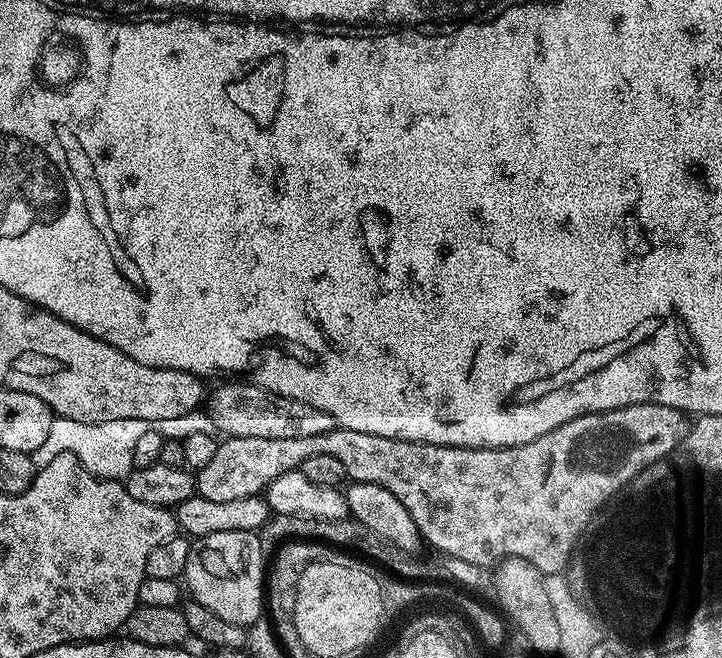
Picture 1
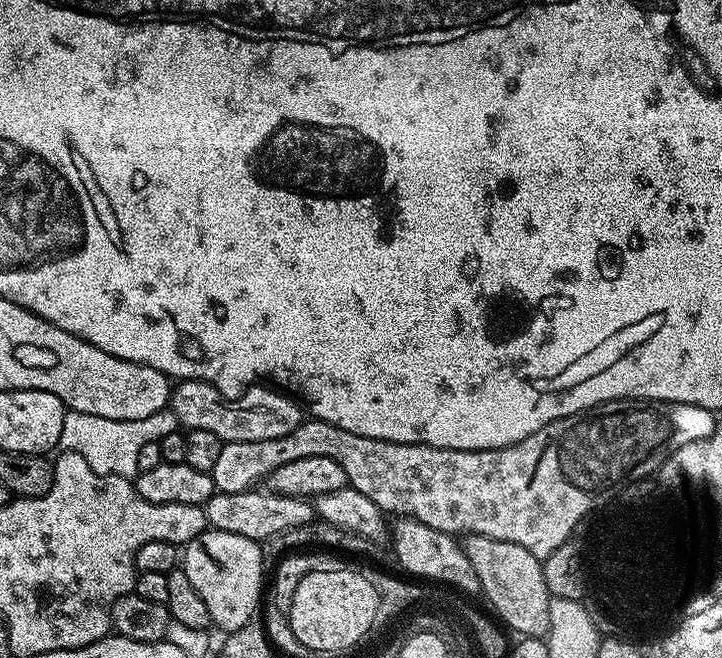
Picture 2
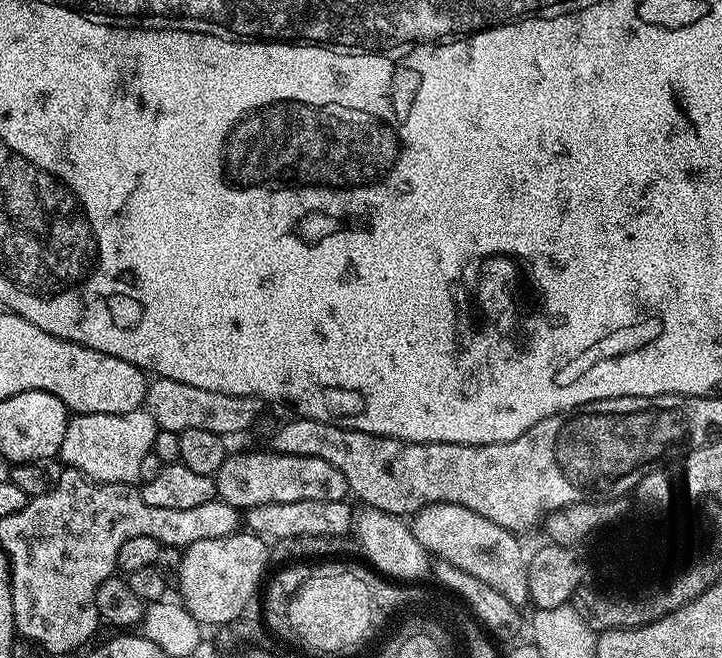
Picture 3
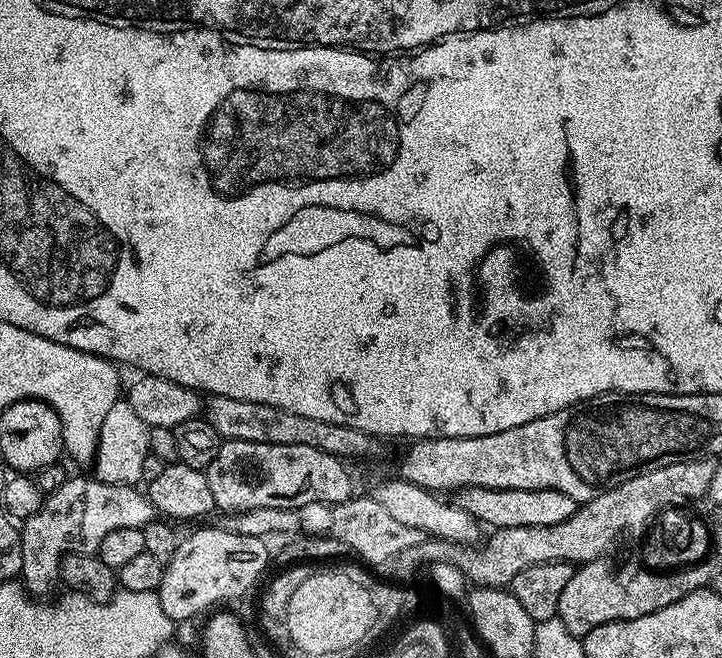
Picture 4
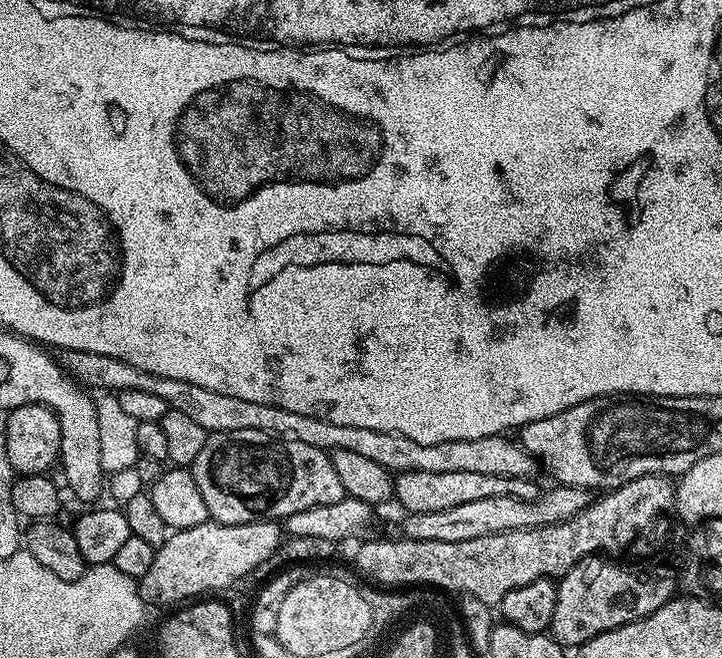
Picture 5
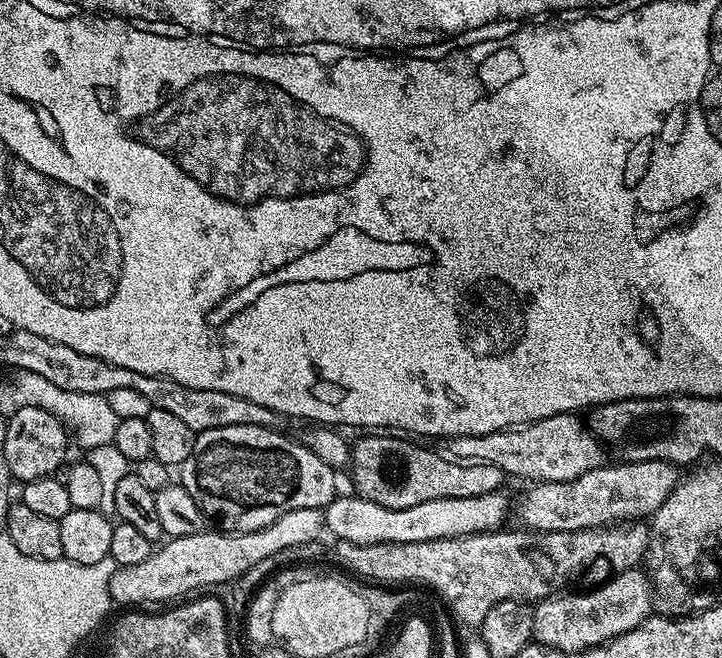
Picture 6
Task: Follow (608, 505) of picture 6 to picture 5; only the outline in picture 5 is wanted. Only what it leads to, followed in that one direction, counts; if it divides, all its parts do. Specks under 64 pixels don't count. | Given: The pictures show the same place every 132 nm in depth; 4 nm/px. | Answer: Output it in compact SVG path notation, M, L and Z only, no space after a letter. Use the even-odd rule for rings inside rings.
M552 486L552 489L541 491L537 500L519 500L513 496L503 496L502 498L482 498L475 502L466 502L462 506L450 506L450 510L430 510L429 512L414 512L405 515L400 528L403 539L421 540L422 542L470 542L470 538L482 538L483 536L493 536L502 534L510 530L526 530L527 528L537 528L547 524L561 524L574 514L578 514L583 508L587 508L590 503L590 492L587 488L575 488L574 486Z

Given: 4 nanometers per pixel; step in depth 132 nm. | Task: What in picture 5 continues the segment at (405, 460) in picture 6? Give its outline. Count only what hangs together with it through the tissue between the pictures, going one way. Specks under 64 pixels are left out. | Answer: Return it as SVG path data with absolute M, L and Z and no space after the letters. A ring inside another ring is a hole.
M430 470L401 472L394 480L394 500L400 503L405 513L429 512L430 510L450 510L450 506L462 506L482 498L502 498L513 496L519 500L537 500L542 491L535 479L523 476L495 476L494 474L470 474L458 470L450 474L434 474Z

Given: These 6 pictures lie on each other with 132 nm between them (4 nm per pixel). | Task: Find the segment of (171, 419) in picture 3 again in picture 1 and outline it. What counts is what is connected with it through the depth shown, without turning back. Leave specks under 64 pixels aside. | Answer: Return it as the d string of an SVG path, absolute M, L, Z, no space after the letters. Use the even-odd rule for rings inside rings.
M224 382L216 393L206 400L206 411L216 423L216 429L225 437L238 438L311 438L314 434L326 434L337 428L334 418L326 410L306 406L290 398L282 398L251 382Z

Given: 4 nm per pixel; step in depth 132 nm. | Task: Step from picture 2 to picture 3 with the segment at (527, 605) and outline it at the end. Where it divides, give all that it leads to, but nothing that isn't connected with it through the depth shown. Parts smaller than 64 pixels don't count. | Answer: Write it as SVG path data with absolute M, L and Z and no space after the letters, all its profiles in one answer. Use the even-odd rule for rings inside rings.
M432 504L428 508L423 508L411 517L410 527L414 538L418 538L420 545L437 561L454 566L458 570L466 570L466 574L474 574L474 578L478 578L478 582L486 582L486 586L498 590L498 594L502 594L502 598L506 598L506 602L517 606L529 603L529 557L526 552L524 556L524 548L520 545L519 540L521 537L517 533L490 522L490 518L482 518L482 514L478 514L466 506L457 504Z

